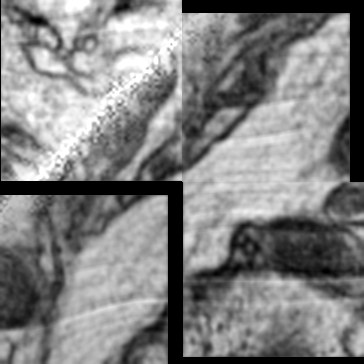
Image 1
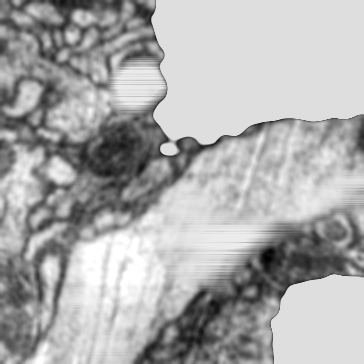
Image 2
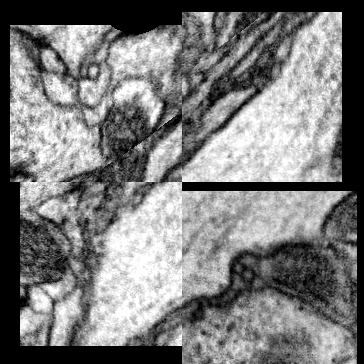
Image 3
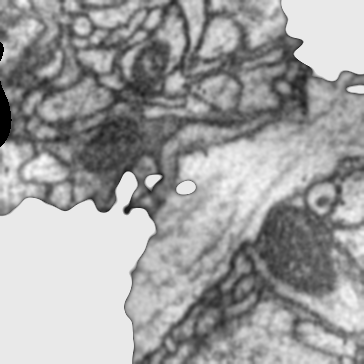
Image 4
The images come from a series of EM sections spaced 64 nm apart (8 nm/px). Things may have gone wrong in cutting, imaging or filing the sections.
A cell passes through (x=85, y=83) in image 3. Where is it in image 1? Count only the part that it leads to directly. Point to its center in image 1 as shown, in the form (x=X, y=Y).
(x=84, y=62)

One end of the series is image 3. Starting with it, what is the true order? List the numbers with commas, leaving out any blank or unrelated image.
3, 1, 2, 4

